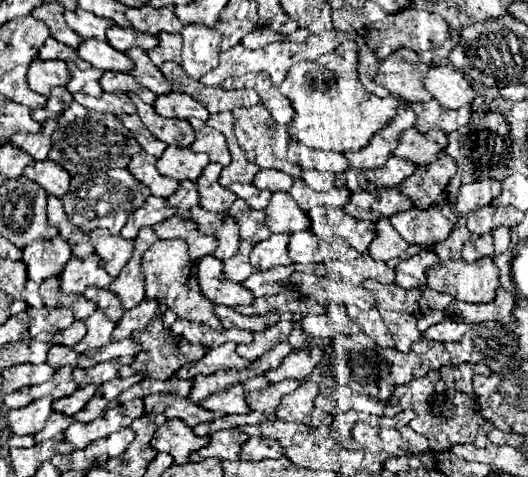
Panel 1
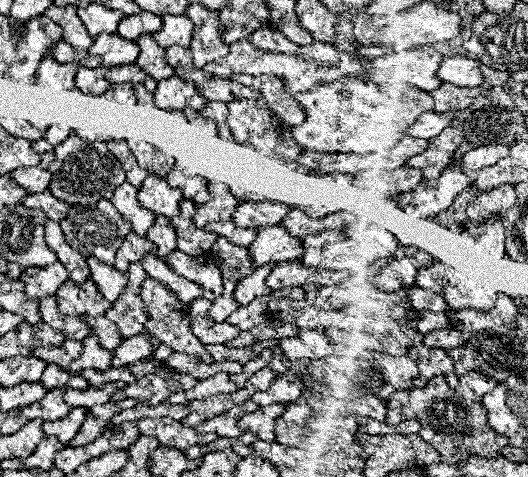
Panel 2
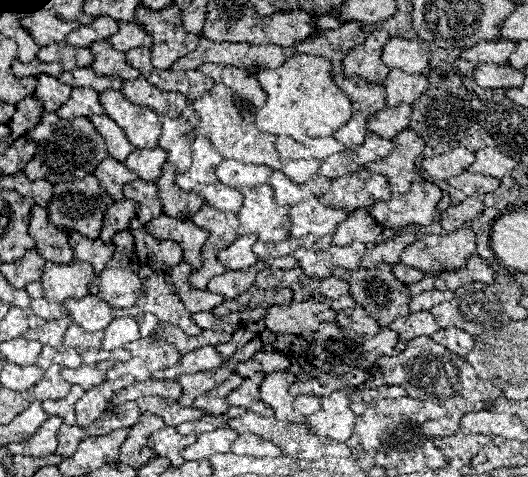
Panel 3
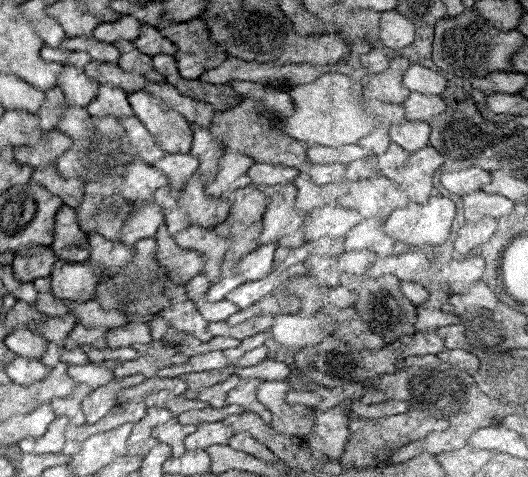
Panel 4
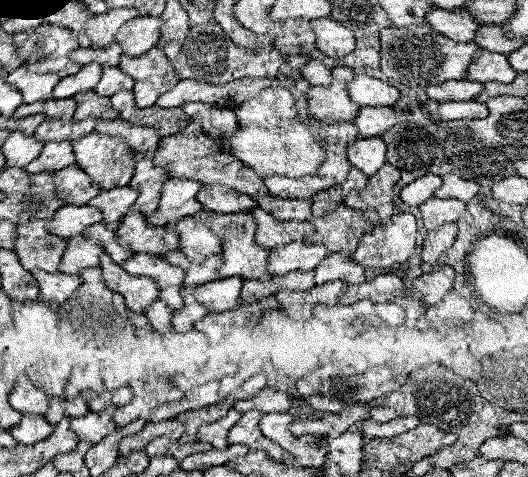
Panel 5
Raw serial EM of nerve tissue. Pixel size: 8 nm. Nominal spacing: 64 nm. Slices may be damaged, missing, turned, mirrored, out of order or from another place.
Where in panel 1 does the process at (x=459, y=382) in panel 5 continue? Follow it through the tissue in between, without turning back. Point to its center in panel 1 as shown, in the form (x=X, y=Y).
(x=447, y=418)

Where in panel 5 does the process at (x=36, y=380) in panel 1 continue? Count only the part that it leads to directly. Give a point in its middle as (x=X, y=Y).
(x=31, y=428)

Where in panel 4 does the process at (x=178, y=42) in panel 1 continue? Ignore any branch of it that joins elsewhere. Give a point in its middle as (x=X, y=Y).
(x=153, y=41)

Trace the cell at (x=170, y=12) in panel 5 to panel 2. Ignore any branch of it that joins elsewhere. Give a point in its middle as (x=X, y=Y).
(x=249, y=11)

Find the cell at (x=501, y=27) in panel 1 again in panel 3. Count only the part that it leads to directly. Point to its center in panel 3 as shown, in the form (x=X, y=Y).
(x=457, y=16)

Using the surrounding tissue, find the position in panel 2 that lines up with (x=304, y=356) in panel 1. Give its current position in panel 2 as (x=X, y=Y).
(x=292, y=379)

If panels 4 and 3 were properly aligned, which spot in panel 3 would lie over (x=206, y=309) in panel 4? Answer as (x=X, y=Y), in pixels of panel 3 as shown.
(x=189, y=300)

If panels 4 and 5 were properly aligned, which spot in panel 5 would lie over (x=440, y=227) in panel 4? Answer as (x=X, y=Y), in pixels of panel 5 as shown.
(x=406, y=243)

